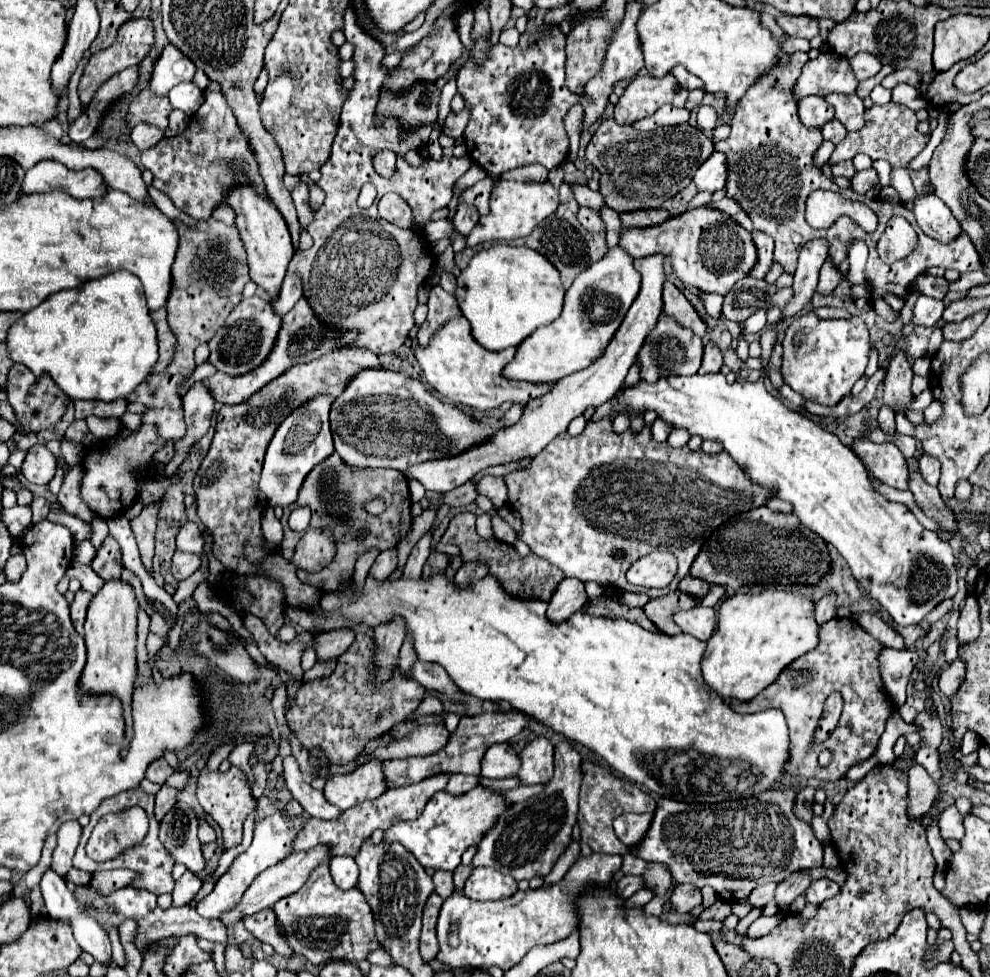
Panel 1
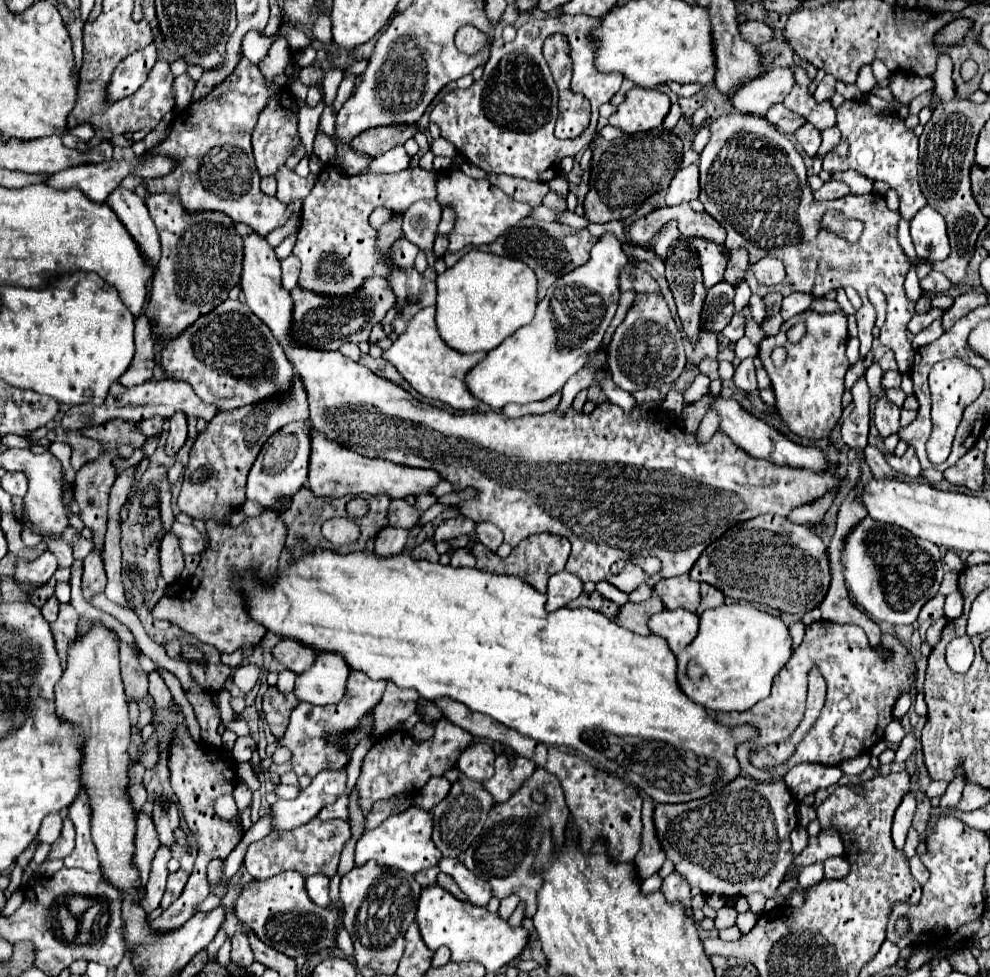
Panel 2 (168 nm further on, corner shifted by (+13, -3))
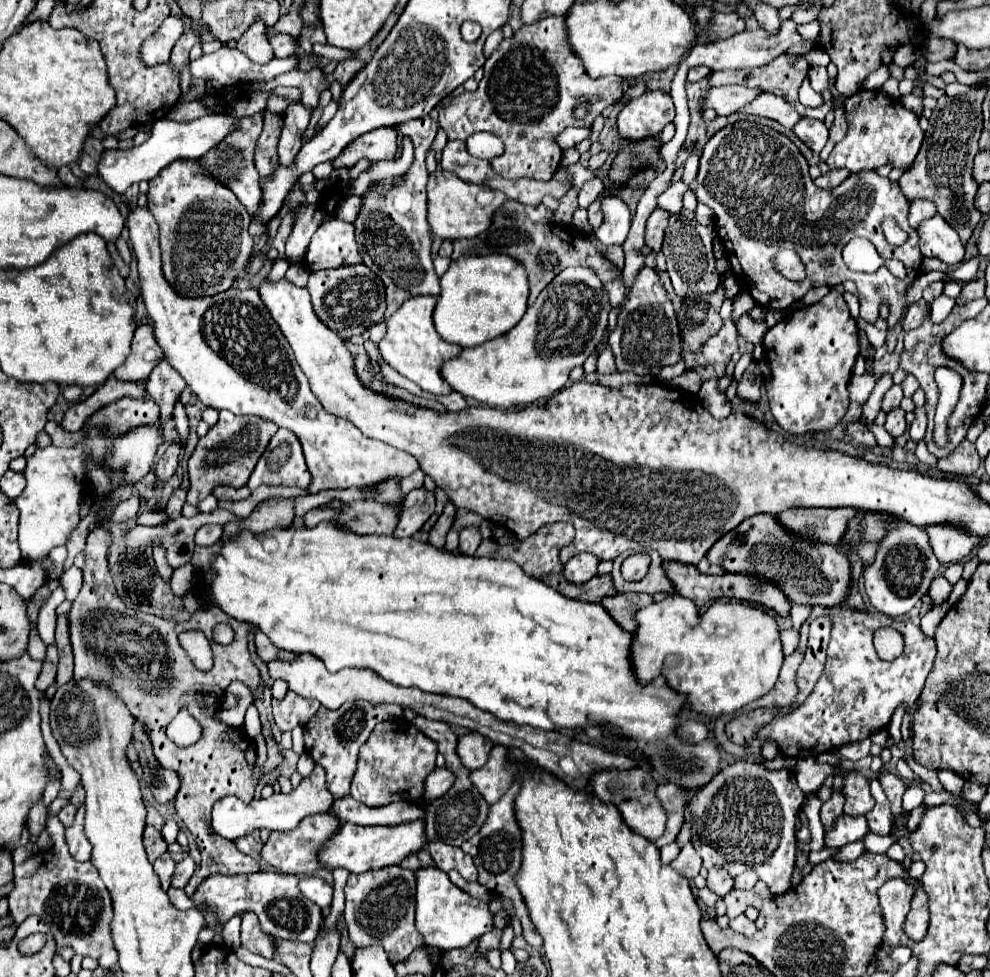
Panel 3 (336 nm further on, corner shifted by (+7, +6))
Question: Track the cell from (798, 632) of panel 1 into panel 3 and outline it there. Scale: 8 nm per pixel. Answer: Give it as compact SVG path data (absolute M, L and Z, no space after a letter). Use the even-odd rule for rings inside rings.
M676 594L638 610L638 628L632 644L632 662L638 680L650 682L654 676L664 674L674 690L688 694L688 706L692 710L712 718L736 712L774 688L784 662L784 652L778 624L768 612L742 602L714 602L702 616L699 615L700 624L696 628L687 628L687 618L698 618L698 608L692 600ZM669 654L677 657L678 661L673 666L665 665L664 658Z

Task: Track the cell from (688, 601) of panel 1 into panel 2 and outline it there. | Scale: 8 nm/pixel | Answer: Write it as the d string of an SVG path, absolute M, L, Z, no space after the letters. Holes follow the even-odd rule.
M626 603L624 607L620 607L620 613L616 615L614 623L632 633L650 635L650 629L646 627L646 617L650 617L648 603Z

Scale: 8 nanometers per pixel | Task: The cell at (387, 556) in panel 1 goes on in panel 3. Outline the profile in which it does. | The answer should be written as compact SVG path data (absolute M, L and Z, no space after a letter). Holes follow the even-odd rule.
M426 488L412 490L402 502L402 516L394 530L394 536L402 538L416 534L422 528L422 524L434 514L434 506L436 502L432 492L428 492Z

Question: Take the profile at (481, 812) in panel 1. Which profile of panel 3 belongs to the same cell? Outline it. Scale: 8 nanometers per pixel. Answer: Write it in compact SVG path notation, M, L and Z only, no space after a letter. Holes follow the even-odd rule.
M412 820L398 826L356 826L346 822L334 840L326 844L326 852L322 852L322 864L326 864L328 870L334 870L338 866L348 868L350 872L366 872L370 868L384 868L392 864L400 864L410 854L422 850L428 846L426 838L426 822L424 820Z

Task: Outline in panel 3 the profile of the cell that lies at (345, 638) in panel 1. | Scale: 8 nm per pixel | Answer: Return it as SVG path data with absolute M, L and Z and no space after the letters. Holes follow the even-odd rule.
M256 632L256 650L260 654L260 658L264 662L270 662L270 660L282 660L282 662L292 662L298 658L298 654L294 652L288 652L288 650L282 650L278 646L274 646L270 642L268 636L264 636L262 632Z

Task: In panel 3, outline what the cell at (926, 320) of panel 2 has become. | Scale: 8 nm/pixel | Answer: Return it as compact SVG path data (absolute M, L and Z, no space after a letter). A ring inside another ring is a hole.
M918 300L918 302L910 304L910 306L908 306L908 312L906 312L904 318L902 318L902 328L904 328L906 332L912 330L912 328L918 328L918 326L924 322L924 318L928 316L928 312L930 312L930 306L928 306L924 300Z

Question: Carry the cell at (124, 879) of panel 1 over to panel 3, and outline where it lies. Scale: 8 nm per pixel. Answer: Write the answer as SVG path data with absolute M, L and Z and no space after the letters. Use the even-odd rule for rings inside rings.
M148 826L144 830L144 846L146 846L150 862L154 862L156 858L160 858L166 852L166 848L168 848L168 844L164 842L160 830L156 830L154 826Z

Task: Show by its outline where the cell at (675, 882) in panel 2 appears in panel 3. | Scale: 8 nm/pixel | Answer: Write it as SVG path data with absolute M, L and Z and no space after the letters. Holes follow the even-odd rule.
M686 844L686 846L680 850L678 858L676 858L670 866L672 866L678 874L682 874L684 878L694 880L694 878L698 876L698 872L700 872L700 864L702 864L702 858L696 854L696 850L692 848L692 844Z

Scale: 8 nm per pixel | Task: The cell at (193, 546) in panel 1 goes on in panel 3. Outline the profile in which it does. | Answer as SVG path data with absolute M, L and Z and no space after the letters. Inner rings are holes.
M206 524L206 526L198 528L198 532L196 532L196 546L210 546L210 544L218 542L220 536L222 536L222 526Z

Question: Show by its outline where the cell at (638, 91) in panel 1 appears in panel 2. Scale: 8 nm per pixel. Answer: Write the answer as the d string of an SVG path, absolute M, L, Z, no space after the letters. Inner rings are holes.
M634 87L632 91L628 91L626 101L618 105L618 111L608 121L610 125L632 135L660 127L668 111L670 99L666 93L658 89Z

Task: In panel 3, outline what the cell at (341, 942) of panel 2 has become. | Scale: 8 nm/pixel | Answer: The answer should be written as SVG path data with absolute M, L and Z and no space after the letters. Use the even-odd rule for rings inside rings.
M304 876L300 880L300 890L314 904L318 904L322 908L330 908L330 904L332 904L332 886L326 880L316 878L316 876Z

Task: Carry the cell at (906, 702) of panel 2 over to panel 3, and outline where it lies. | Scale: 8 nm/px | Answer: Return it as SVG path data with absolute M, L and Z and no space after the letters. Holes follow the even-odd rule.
M900 704L900 706L896 708L896 712L894 712L890 724L888 724L888 732L890 732L890 736L892 736L896 742L902 740L902 734L900 734L900 722L902 722L904 712L906 712L906 704Z

